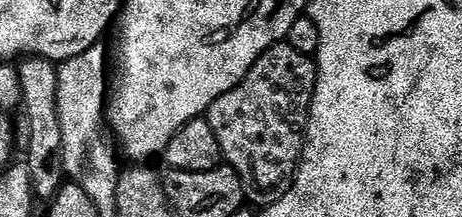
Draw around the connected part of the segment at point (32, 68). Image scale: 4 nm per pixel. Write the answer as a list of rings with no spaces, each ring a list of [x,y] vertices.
[[[27,57],[18,64],[18,69],[23,93],[21,115],[29,125],[29,143],[25,148],[27,154],[25,162],[29,168],[36,200],[50,201],[69,179],[65,171],[64,142],[61,138],[61,124],[57,113],[57,67],[49,59]]]

